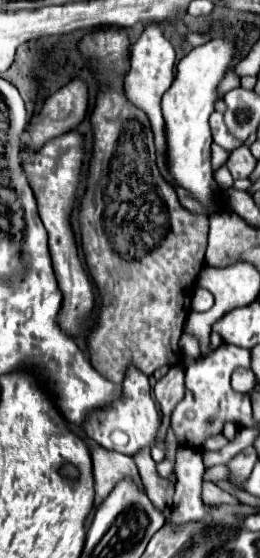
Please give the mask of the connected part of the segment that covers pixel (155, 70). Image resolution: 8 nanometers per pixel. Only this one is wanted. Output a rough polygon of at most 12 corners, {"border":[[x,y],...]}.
{"border":[[146,24],[132,46],[124,92],[148,114],[164,160],[162,94],[174,80],[176,54],[162,28]]}

